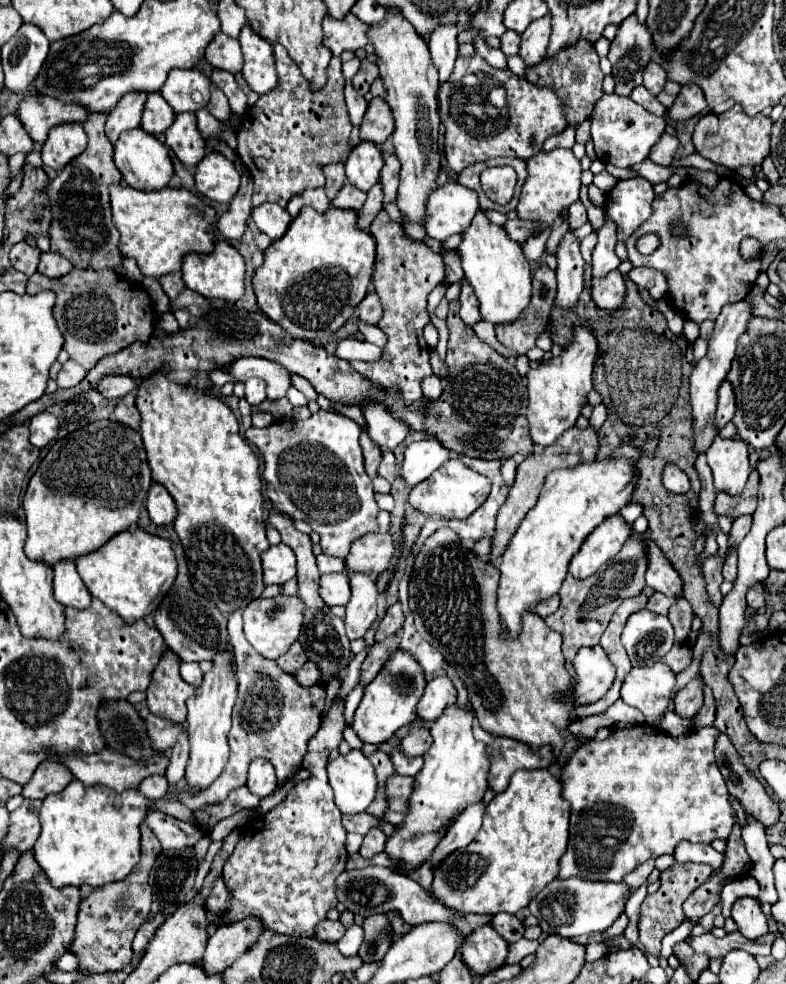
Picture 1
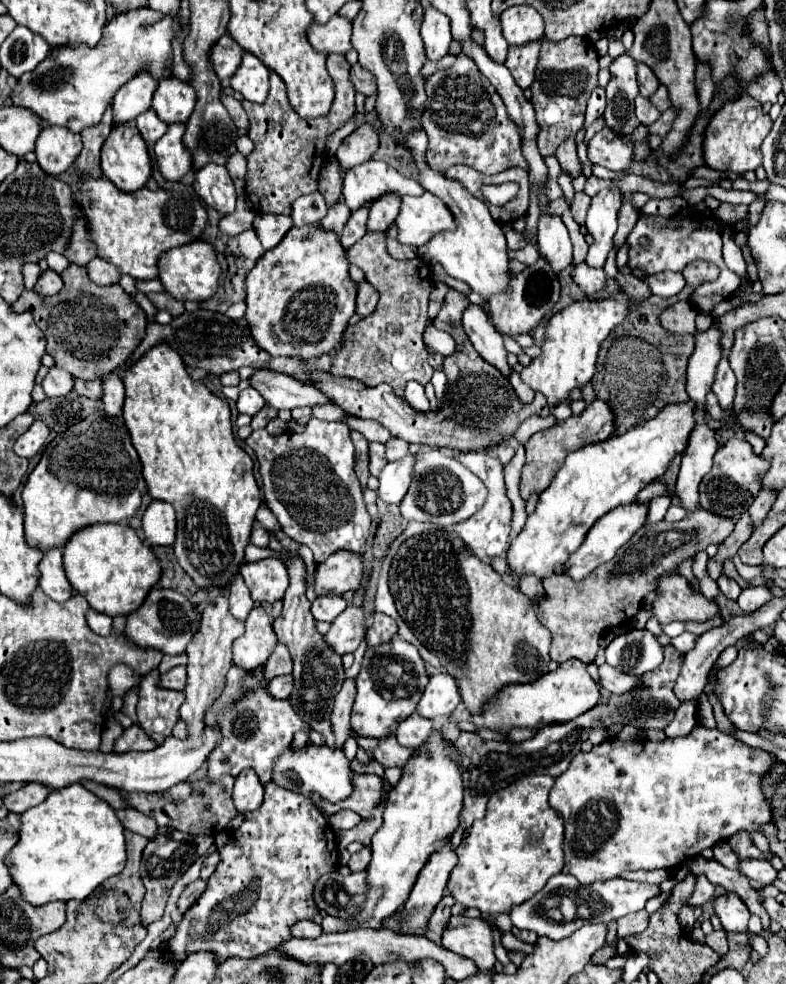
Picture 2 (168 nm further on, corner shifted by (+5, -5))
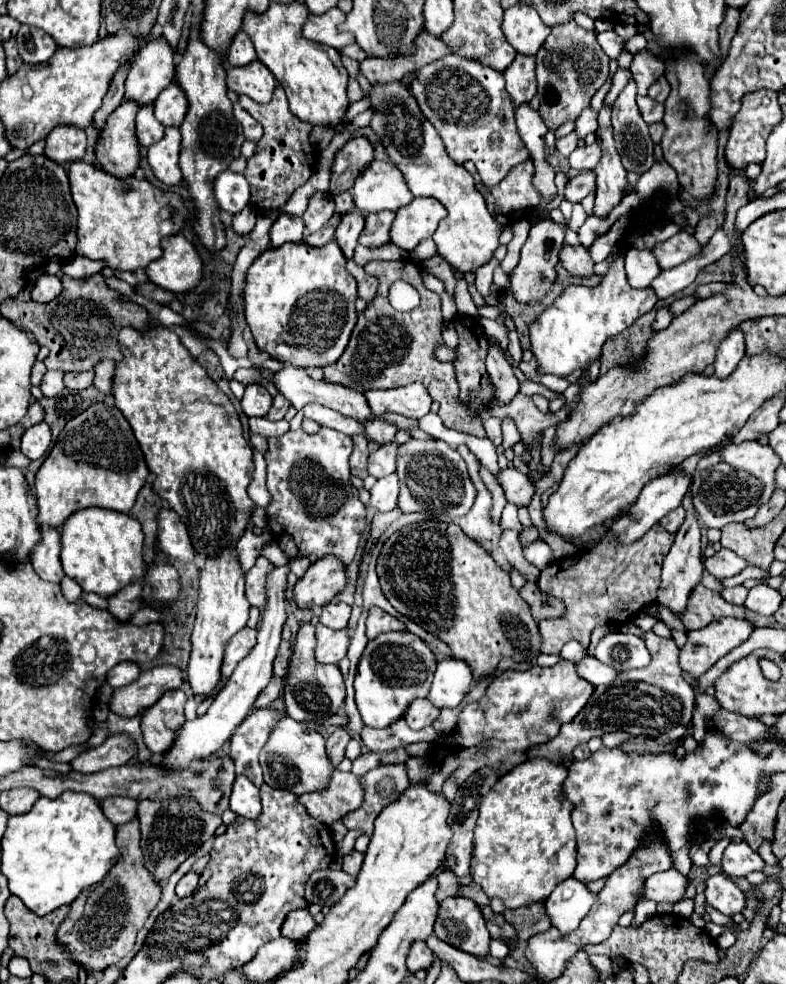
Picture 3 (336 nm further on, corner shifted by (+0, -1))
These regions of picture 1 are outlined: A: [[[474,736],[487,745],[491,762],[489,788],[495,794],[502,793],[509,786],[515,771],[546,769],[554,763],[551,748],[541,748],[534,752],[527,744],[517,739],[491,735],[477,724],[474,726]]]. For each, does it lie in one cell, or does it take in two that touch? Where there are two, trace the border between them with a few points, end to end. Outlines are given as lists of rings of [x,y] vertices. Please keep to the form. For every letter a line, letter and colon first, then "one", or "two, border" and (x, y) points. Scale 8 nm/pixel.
A: one

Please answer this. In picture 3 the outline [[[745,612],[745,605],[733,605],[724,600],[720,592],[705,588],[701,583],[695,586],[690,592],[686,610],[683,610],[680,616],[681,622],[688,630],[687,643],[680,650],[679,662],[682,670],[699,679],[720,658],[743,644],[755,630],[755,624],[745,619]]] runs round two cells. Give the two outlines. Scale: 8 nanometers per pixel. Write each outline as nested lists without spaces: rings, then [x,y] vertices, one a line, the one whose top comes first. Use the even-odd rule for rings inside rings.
[[[703,584],[695,586],[690,592],[686,610],[680,620],[688,631],[705,628],[710,622],[723,617],[745,619],[745,605],[733,605],[723,599],[720,592],[705,588]]]
[[[723,617],[705,628],[687,631],[687,643],[680,650],[682,670],[699,679],[720,658],[743,644],[755,630],[755,624],[746,619]]]

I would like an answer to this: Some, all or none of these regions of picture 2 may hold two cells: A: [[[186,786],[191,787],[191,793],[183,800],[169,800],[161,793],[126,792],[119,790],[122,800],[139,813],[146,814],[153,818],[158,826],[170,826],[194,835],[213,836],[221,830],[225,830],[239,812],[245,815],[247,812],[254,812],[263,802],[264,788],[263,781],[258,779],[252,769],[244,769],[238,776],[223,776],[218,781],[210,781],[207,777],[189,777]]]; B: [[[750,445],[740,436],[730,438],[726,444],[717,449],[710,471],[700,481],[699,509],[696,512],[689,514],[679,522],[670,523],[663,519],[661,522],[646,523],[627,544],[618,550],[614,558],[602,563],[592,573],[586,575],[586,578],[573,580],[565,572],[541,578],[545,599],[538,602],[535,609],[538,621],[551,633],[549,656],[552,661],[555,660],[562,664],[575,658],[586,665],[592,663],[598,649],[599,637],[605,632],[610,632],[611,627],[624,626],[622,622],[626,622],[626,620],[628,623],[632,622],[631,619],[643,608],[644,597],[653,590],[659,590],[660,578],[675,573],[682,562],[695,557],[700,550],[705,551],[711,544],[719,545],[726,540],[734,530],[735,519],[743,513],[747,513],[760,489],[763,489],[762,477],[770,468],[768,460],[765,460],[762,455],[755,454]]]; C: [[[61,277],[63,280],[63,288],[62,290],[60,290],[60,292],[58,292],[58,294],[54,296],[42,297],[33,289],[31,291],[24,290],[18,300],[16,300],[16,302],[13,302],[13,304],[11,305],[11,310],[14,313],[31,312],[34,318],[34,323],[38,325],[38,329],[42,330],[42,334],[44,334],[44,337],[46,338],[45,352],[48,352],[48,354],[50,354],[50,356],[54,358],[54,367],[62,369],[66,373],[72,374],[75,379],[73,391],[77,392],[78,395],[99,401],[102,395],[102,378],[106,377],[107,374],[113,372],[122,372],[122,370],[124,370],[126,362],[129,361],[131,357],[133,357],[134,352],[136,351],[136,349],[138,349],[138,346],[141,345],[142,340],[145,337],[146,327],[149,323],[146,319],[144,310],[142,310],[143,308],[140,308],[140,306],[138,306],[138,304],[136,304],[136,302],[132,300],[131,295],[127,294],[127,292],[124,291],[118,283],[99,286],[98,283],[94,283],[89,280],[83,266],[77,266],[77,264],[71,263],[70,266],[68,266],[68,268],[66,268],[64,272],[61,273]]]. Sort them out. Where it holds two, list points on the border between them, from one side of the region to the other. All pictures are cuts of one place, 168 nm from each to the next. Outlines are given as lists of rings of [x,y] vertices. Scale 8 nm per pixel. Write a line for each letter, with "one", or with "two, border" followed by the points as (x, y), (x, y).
A: two, border (235, 777), (231, 791), (231, 800), (238, 813)
B: two, border (699, 508), (702, 507), (721, 517), (732, 517), (734, 519)
C: two, border (74, 378), (93, 379), (99, 377), (101, 379)

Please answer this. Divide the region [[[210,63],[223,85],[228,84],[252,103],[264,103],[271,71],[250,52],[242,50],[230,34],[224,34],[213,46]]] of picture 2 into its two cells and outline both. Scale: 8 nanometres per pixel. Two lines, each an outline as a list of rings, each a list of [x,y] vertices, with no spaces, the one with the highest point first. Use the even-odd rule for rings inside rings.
[[[228,33],[213,46],[210,63],[223,85],[227,85],[238,70],[244,53],[242,47]]]
[[[245,52],[238,70],[230,78],[228,85],[239,92],[243,99],[261,104],[269,92],[270,73],[261,60],[250,52]]]

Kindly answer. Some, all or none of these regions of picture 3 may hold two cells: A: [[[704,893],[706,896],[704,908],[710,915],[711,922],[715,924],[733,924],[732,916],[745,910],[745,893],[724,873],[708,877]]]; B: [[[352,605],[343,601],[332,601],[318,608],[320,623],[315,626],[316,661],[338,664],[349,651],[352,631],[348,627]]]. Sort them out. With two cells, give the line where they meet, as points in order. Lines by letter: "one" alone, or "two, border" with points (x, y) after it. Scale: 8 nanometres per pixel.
A: two, border (705, 902), (718, 909), (731, 917)
B: two, border (320, 623), (335, 629), (347, 627)

